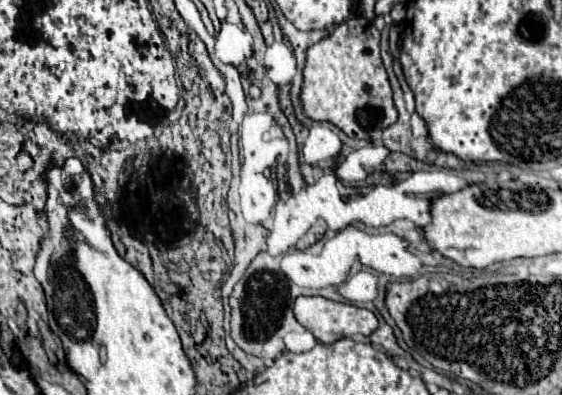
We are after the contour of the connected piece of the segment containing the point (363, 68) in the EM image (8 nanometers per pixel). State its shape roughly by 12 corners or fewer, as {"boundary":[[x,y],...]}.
{"boundary":[[366,17],[306,51],[300,103],[354,139],[396,119]]}

